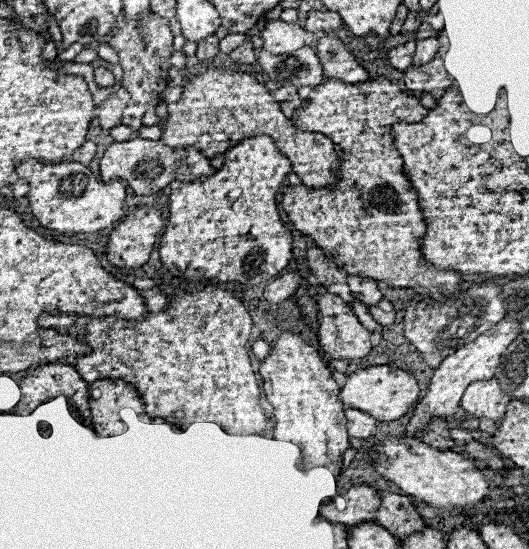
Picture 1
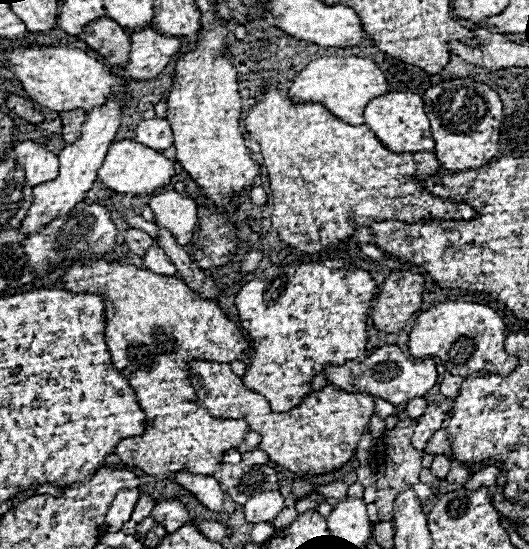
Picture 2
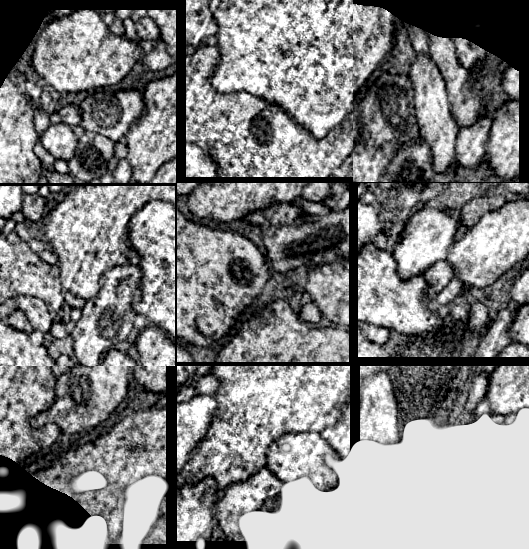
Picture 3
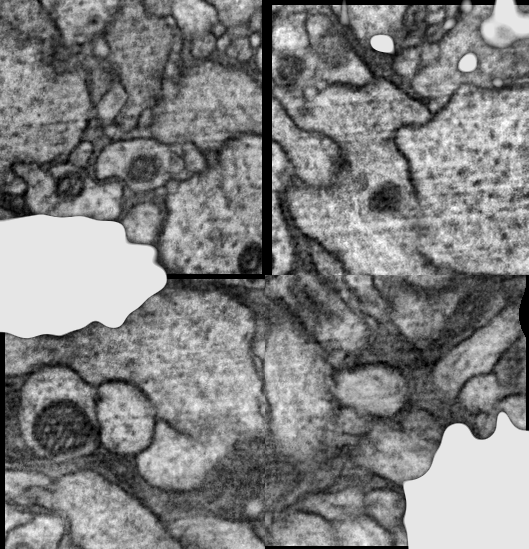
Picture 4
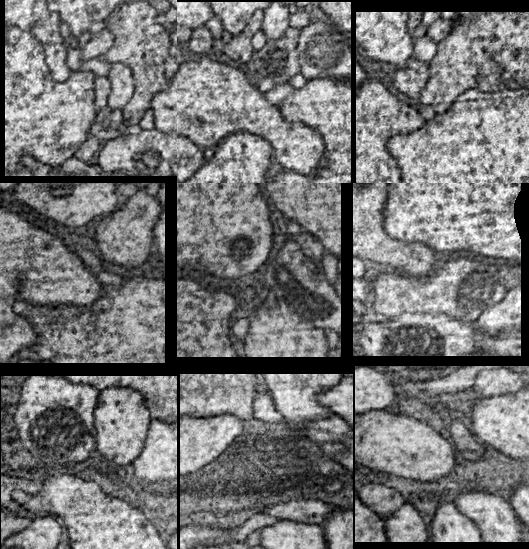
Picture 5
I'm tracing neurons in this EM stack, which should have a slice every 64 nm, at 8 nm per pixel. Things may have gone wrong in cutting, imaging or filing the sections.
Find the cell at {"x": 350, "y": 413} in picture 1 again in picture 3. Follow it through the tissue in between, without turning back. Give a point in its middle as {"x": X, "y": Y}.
{"x": 439, "y": 275}

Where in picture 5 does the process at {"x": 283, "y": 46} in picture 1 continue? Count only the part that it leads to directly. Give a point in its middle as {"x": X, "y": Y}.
{"x": 277, "y": 17}

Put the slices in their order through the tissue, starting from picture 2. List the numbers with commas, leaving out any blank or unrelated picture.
2, 1, 4, 3, 5

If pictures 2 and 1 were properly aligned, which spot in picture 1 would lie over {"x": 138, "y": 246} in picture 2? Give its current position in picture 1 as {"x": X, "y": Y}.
{"x": 389, "y": 312}

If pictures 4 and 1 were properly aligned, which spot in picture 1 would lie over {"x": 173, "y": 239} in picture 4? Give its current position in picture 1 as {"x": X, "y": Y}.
{"x": 176, "y": 240}

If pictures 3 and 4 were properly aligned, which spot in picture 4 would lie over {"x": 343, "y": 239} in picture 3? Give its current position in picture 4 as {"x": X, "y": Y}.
{"x": 332, "y": 326}

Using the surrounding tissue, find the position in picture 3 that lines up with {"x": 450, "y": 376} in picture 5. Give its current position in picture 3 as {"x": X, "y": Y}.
{"x": 444, "y": 174}

